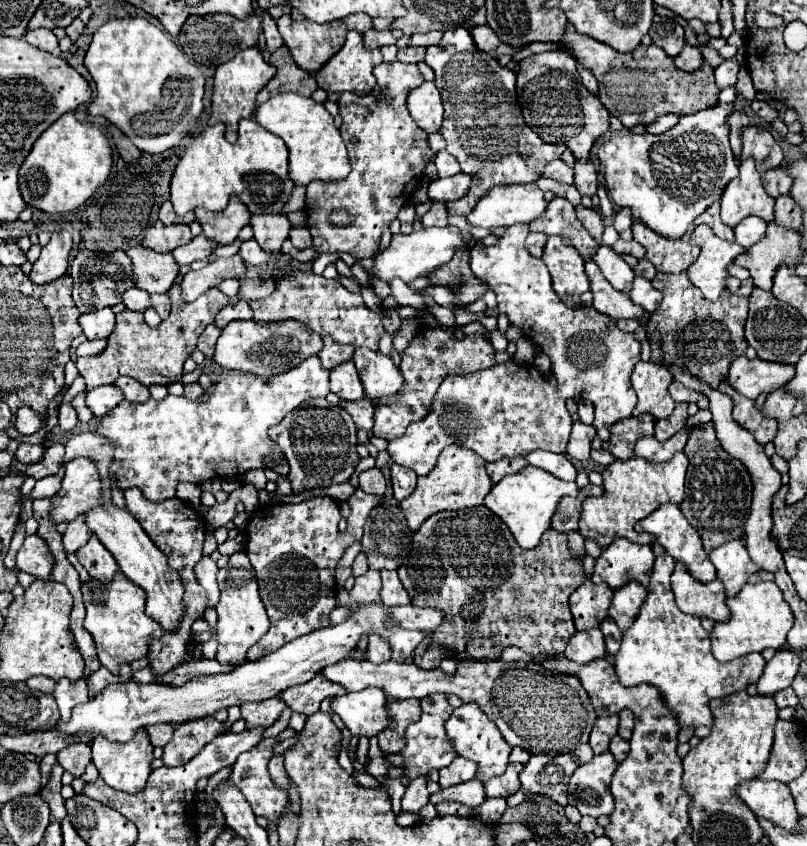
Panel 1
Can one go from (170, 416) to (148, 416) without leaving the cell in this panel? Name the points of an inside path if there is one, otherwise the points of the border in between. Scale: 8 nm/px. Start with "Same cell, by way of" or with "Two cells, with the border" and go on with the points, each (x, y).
Same cell, by way of (159, 418)

